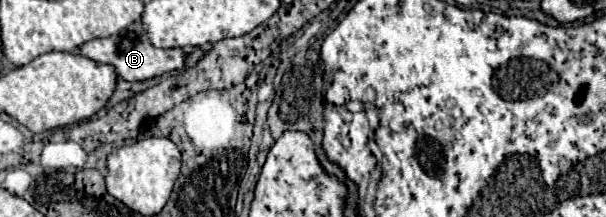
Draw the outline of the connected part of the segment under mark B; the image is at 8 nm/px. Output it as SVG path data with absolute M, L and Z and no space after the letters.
M132 23L126 29L122 29L122 33L116 33L112 37L92 39L92 41L84 43L80 47L80 55L88 57L92 61L104 63L104 65L112 65L116 71L116 77L124 79L124 81L146 81L156 75L180 69L184 65L182 49L156 49L156 47L152 47L148 43L140 23Z

